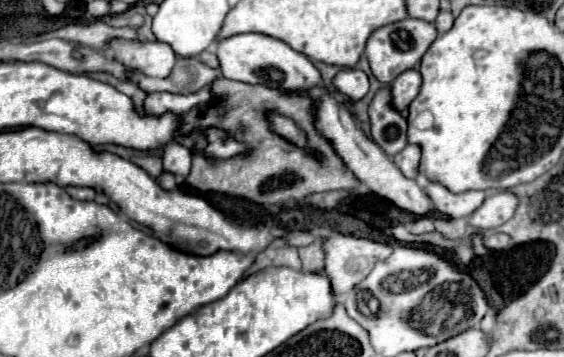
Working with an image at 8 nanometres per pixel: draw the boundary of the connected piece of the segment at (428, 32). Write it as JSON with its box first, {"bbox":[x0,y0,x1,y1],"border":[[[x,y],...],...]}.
{"bbox":[366,18,438,82],"border":[[[406,18],[388,26],[378,28],[366,44],[366,58],[370,62],[372,74],[382,82],[394,82],[396,76],[400,76],[404,70],[416,68],[418,62],[422,60],[422,56],[426,54],[428,46],[432,46],[432,42],[438,38],[438,32],[434,28],[434,24],[424,22],[424,20],[416,20],[416,18]]]}

